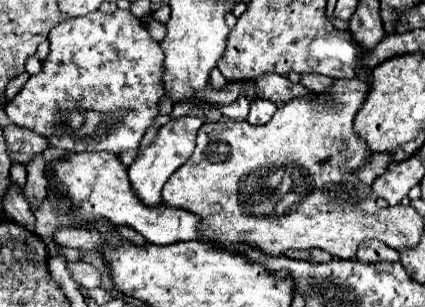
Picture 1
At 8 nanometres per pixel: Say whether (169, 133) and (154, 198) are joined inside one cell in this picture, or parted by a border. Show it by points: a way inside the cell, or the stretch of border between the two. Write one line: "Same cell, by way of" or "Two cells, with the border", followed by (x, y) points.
Same cell, by way of (148, 186)

